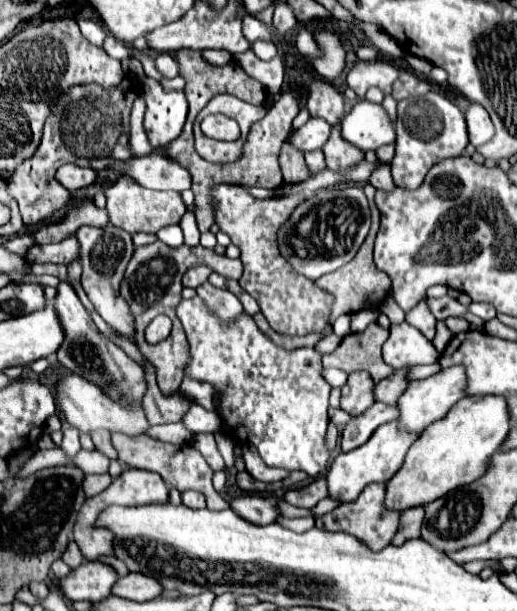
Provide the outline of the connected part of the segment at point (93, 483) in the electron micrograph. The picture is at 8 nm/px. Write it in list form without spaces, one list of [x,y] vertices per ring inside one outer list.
[[[86,475],[86,479],[84,479],[84,491],[86,491],[88,497],[92,497],[92,495],[96,495],[96,493],[101,493],[110,485],[111,484],[108,484],[108,480],[98,480],[98,475]]]

